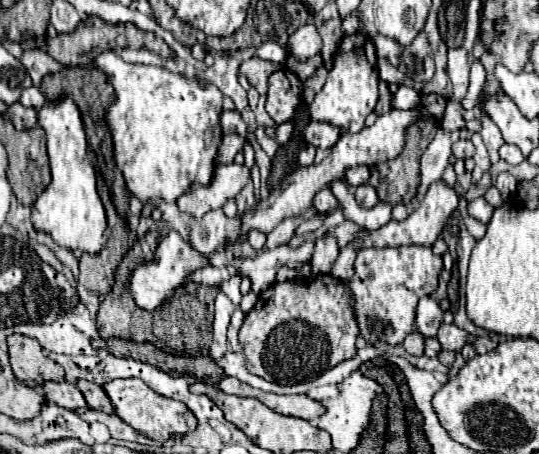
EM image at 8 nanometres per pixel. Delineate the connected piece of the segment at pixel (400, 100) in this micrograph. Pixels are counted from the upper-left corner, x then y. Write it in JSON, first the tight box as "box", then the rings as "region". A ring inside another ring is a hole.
{"box":[393,84,421,110],"region":[[[401,84],[395,88],[395,98],[393,98],[393,108],[399,108],[399,110],[411,110],[411,108],[417,108],[421,104],[421,94],[415,92],[413,88]]]}

